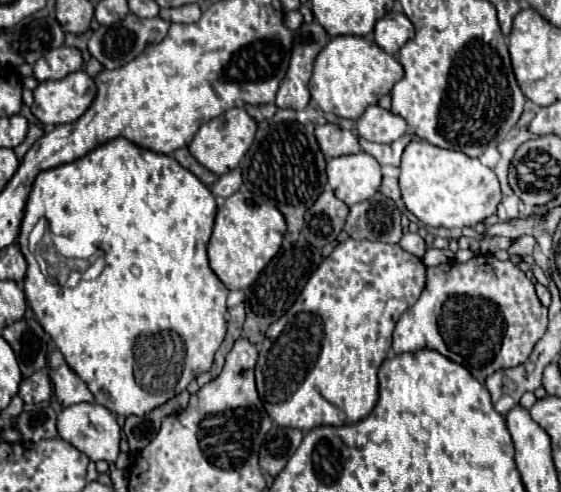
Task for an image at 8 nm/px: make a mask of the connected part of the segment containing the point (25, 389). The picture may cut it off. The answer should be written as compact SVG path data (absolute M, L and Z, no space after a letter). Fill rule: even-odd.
M45 370L33 372L29 378L25 378L19 386L19 398L25 404L39 404L51 398L51 380Z

